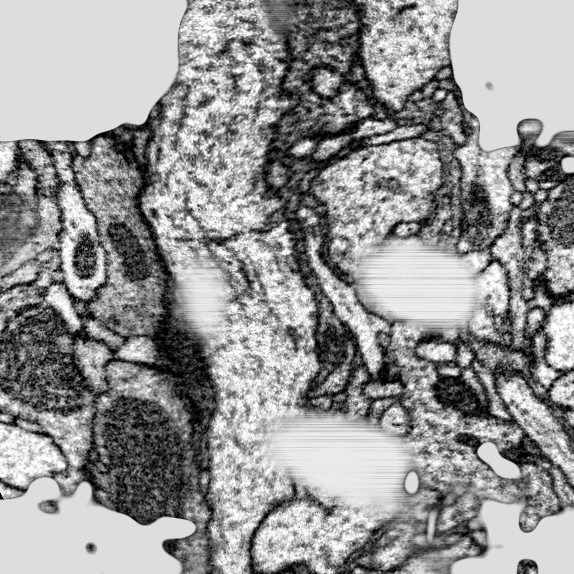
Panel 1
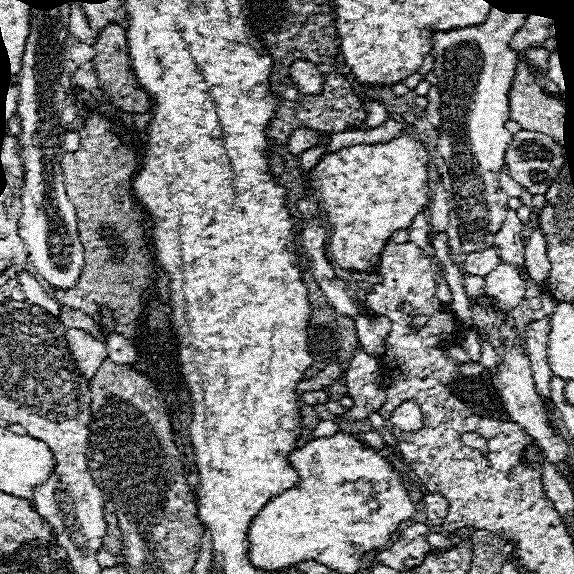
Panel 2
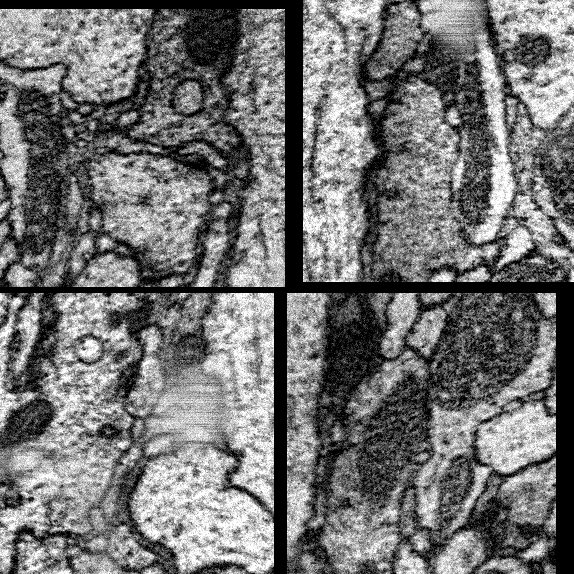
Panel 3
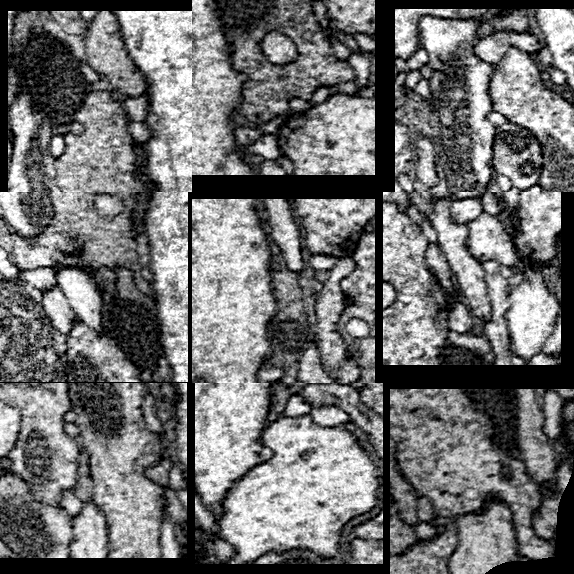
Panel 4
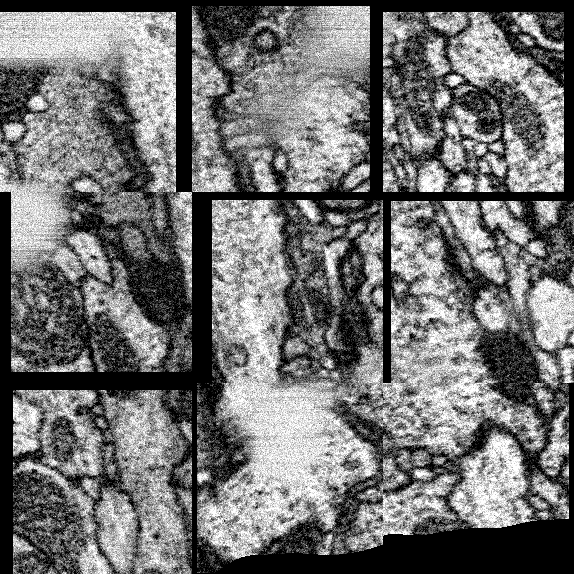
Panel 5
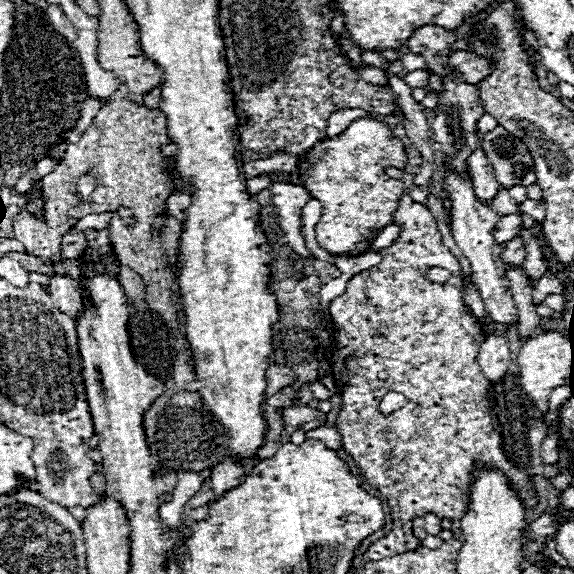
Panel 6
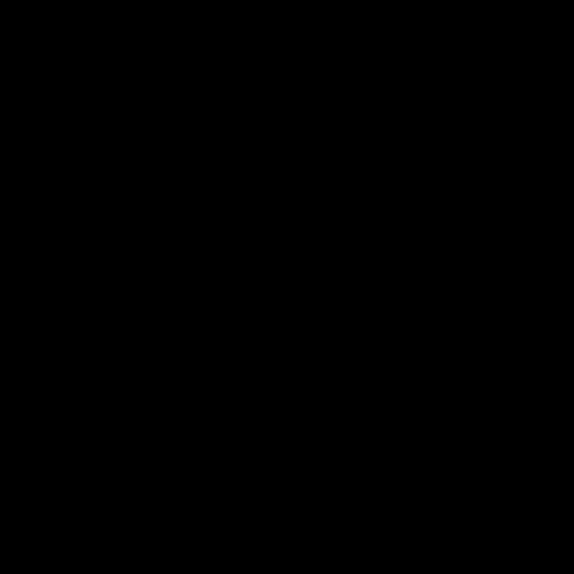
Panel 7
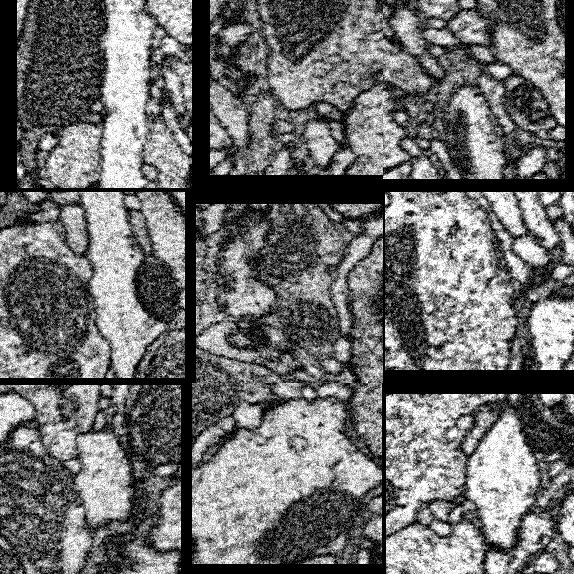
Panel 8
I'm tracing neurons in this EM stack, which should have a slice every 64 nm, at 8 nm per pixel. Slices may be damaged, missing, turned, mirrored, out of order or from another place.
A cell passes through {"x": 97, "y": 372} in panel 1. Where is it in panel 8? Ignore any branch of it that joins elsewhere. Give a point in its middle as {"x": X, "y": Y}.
{"x": 71, "y": 216}

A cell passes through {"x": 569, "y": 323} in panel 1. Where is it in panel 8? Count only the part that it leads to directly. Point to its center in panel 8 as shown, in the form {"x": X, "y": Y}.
{"x": 553, "y": 327}

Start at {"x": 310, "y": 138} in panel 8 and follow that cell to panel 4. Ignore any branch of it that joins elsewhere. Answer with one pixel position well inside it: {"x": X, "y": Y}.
{"x": 282, "y": 230}

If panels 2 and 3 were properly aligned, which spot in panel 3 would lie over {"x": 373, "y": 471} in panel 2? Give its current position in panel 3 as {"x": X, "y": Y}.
{"x": 149, "y": 474}

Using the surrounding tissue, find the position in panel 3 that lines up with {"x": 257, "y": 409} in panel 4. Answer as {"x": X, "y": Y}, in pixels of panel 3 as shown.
{"x": 243, "y": 438}

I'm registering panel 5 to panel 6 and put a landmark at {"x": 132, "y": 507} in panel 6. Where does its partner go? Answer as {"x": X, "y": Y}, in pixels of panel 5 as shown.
{"x": 138, "y": 471}

